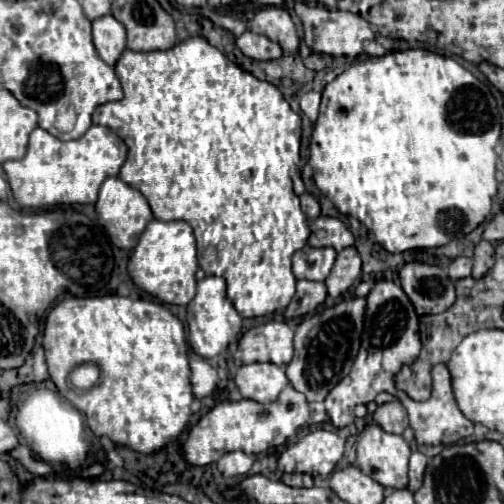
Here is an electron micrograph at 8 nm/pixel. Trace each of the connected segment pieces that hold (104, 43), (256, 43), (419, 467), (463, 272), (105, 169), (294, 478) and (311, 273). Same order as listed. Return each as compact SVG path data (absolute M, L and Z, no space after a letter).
M106 14L92 22L92 40L98 56L114 66L126 48L126 30L112 14Z
M246 30L238 40L236 46L242 50L244 56L254 58L254 60L276 60L284 54L284 50L280 48L278 42L268 40L266 36L254 34L250 30Z
M418 450L412 452L412 456L410 456L410 472L408 472L408 476L410 476L408 490L410 490L410 492L416 492L416 488L420 488L426 462L428 462L428 460L426 460L426 456L424 456L422 452L418 452Z
M460 256L456 258L450 268L448 268L448 274L452 276L452 280L458 280L458 278L466 278L472 274L472 258L466 258L466 256Z
M90 126L90 130L84 136L80 136L78 140L68 140L68 142L58 140L56 136L52 136L50 132L46 132L42 128L34 128L30 134L26 156L20 160L4 162L4 172L8 176L16 202L23 209L42 210L73 204L94 204L98 200L100 184L110 176L118 176L118 172L126 160L126 154L128 154L128 148L122 142L122 138L118 138L106 126Z
M284 474L284 476L282 476L282 482L288 484L288 486L294 486L294 488L312 486L312 478L306 476L306 474Z
M306 244L292 256L292 272L298 280L304 278L322 282L330 274L334 260L336 260L334 248L312 248Z

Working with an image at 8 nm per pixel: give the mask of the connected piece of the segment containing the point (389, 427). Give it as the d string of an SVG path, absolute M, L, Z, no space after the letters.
M398 400L378 406L378 410L372 414L372 418L378 426L382 426L386 432L392 432L392 434L402 434L404 428L408 426L406 408Z

